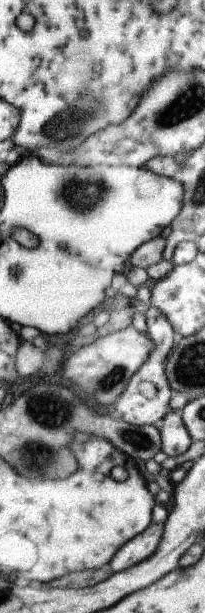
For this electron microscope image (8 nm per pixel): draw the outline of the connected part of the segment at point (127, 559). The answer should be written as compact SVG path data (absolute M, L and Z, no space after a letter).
M152 523L142 534L135 536L122 548L119 548L119 551L108 564L110 572L117 573L132 568L150 558L158 548L163 525L163 523Z

